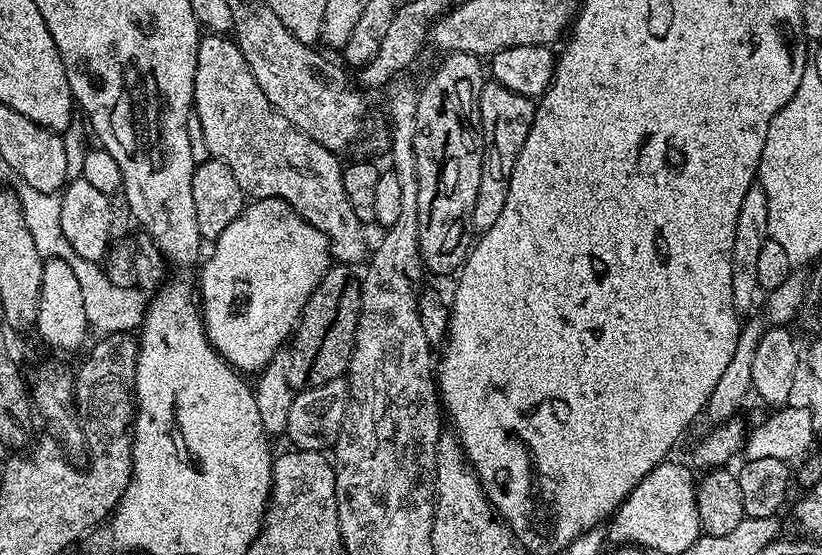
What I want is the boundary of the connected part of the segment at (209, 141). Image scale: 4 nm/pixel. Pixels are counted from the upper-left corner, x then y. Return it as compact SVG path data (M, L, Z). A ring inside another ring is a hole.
M204 34L200 37L200 45L198 46L198 54L196 55L196 69L194 70L194 94L192 95L194 105L194 119L202 126L202 138L208 147L208 156L213 160L221 160L226 162L226 166L230 166L230 171L234 174L238 186L242 186L245 197L261 200L262 198L278 198L285 200L288 205L293 208L302 219L310 226L314 226L322 235L328 238L328 247L331 255L335 257L339 263L349 266L363 265L370 256L370 244L364 241L365 225L360 223L358 214L354 214L354 210L350 210L350 202L346 198L346 189L342 186L342 174L344 168L339 164L337 153L332 152L326 146L322 146L318 142L314 142L314 138L310 138L305 132L298 131L287 118L277 110L266 98L266 94L262 94L262 86L258 86L258 82L254 78L254 74L250 70L250 66L246 62L246 58L242 54L242 50L236 45L235 39L229 38L224 34Z

